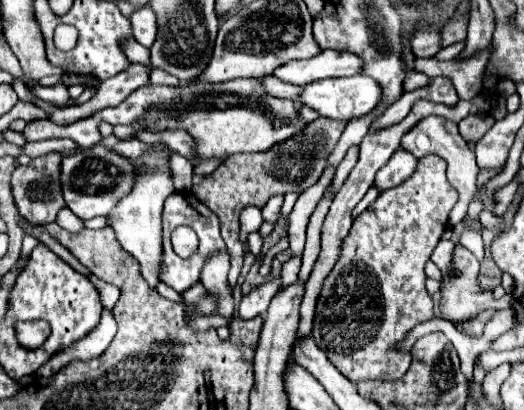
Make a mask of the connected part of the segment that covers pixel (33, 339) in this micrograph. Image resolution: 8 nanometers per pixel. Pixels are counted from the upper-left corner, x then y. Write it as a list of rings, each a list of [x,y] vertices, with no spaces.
[[[20,322],[18,324],[18,340],[26,344],[26,348],[36,348],[48,338],[48,324],[46,322]]]

